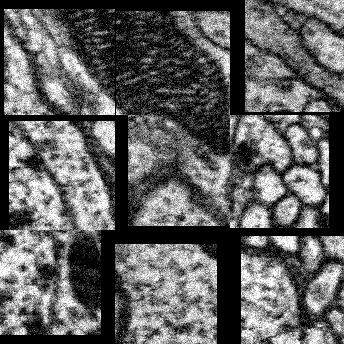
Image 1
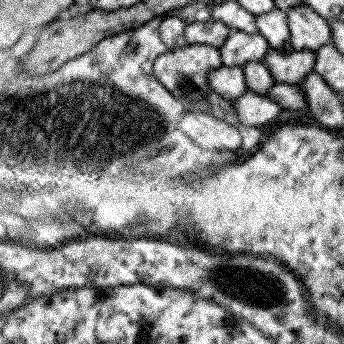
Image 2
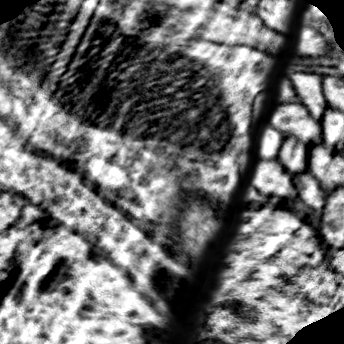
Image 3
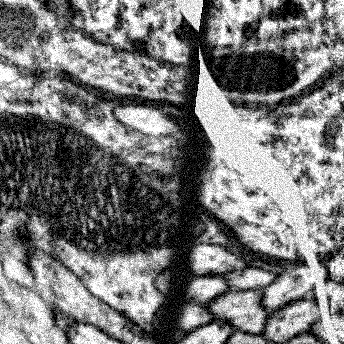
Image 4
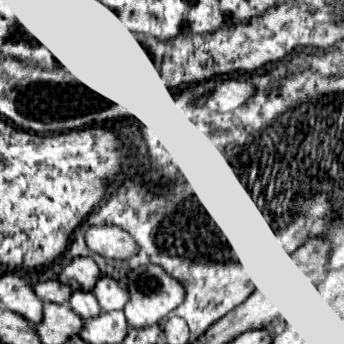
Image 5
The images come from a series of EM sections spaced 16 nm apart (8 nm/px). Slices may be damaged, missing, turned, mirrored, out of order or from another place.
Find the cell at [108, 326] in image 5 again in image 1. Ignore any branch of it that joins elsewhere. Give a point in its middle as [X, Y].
[300, 178]

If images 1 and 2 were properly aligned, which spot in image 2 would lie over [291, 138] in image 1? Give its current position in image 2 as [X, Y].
[196, 39]

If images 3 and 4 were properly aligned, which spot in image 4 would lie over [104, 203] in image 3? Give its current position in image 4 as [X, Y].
[167, 100]

